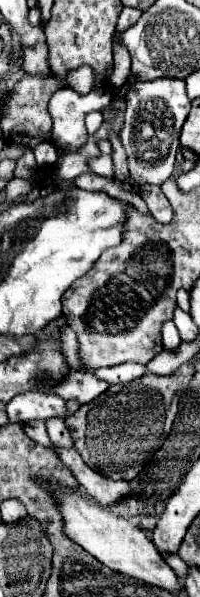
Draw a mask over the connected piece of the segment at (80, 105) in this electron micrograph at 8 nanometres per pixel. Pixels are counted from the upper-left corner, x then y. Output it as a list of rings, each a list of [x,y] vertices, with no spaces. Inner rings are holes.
[[[57,90],[49,100],[49,116],[53,120],[53,144],[61,144],[67,152],[87,142],[85,114],[101,110],[111,102],[111,90],[95,90],[87,95]]]

